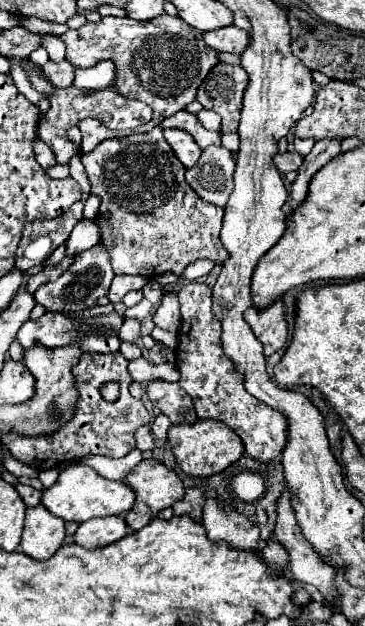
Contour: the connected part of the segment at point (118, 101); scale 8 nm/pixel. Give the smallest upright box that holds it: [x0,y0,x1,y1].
[38,86,152,164]

